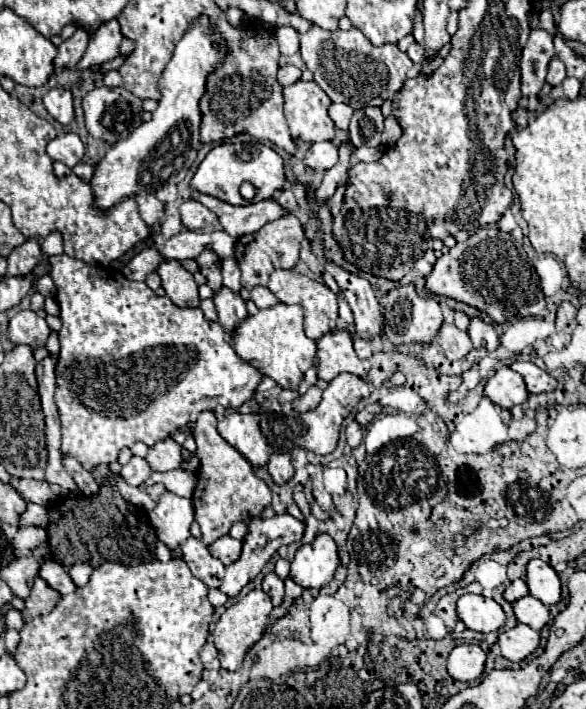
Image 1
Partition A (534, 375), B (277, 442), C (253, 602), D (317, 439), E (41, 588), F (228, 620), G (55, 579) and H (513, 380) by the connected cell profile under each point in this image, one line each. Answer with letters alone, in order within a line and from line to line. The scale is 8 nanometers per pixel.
A
B D
C F
E
G
H

